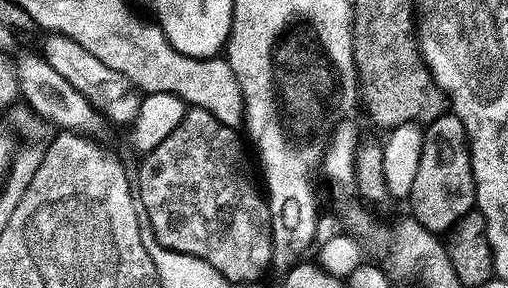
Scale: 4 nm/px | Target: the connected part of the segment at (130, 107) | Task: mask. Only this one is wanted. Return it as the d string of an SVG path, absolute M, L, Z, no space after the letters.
M48 34L45 38L47 39L41 49L41 56L47 63L56 67L67 65L65 83L68 88L81 92L92 103L103 103L105 107L102 105L101 111L112 124L115 122L126 126L134 122L141 97L124 75L104 65L101 60L69 37Z

